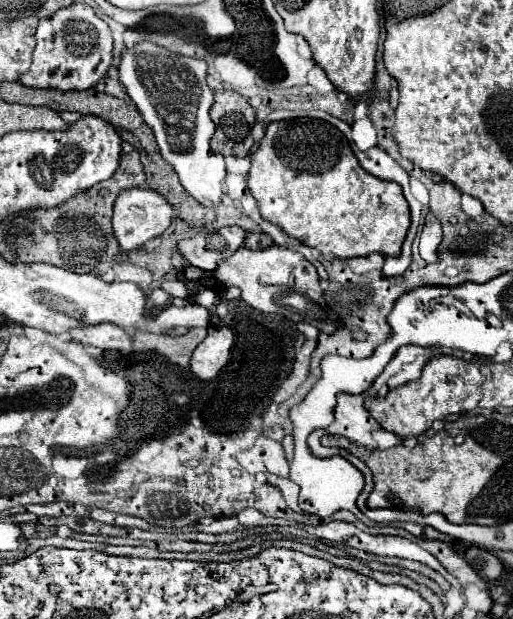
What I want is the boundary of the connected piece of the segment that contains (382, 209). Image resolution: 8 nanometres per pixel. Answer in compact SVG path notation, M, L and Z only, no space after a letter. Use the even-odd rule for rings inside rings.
M313 117L275 121L267 125L265 137L261 139L257 151L251 155L249 189L259 203L263 219L279 225L299 243L339 259L367 257L375 251L385 257L399 257L401 245L411 225L409 205L401 193L401 185L381 181L371 173L365 173L345 135L331 123Z

